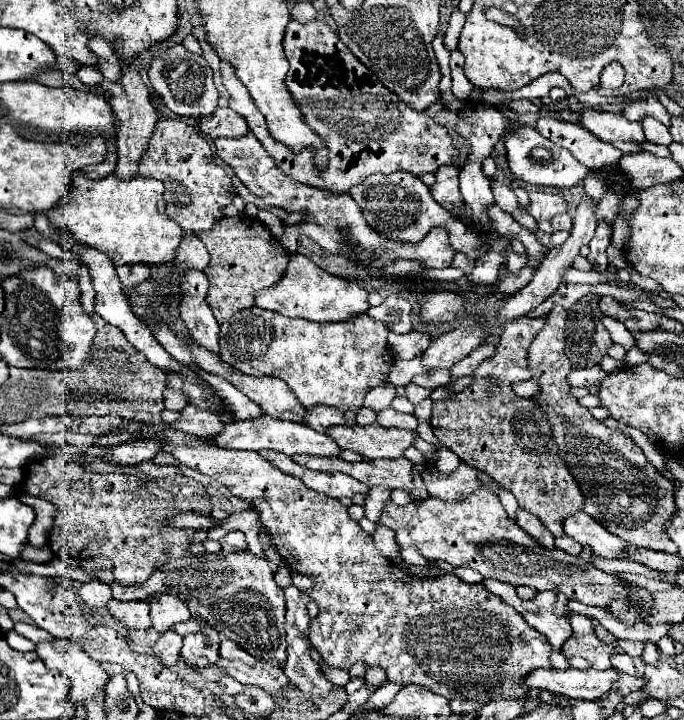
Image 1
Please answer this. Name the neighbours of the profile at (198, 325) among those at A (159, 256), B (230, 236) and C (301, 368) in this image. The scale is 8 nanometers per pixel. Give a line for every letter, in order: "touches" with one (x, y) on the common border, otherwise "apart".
A: apart
B: touches (205, 298)
C: touches (218, 338)

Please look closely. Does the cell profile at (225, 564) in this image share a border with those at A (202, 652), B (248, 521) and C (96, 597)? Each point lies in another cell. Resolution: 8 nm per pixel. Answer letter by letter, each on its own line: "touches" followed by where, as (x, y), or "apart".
A: touches (211, 626)
B: touches (256, 555)
C: touches (111, 590)

